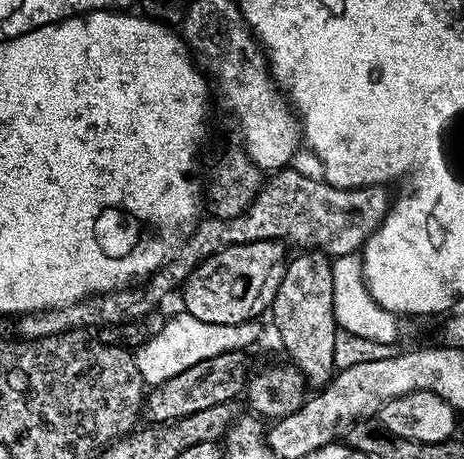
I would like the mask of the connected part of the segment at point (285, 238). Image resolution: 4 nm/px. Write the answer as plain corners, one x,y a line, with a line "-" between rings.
287,167
285,169
280,169
274,172
271,172
269,174
270,177
267,179
266,182
263,180
261,182
260,188
255,192
254,198
252,199
252,203
249,207
247,207
244,212
242,212
240,215
236,215
232,219
220,219
219,217
213,216
213,215
206,215
199,220
198,224
194,227
194,232
191,236
187,237
182,248
178,250
177,253
174,254
173,257
170,258
169,261
166,262
165,265
161,265
158,270
155,271
155,273
151,273
148,280
145,282
146,285
143,287
143,289
138,289
139,287
130,287
127,288
125,291
115,291
113,293
104,293
101,295
91,295
86,298
85,301
77,301
76,303
72,303
71,305
65,305
62,309
47,309
43,312
36,313
33,315
26,315
21,318
22,321
18,325
18,329
23,338
26,339
33,339
36,337
55,337
58,333
68,333
71,331
90,331
90,328
93,327
93,325
118,325
121,323
122,320
127,317
128,320
134,321
137,319
137,317
142,317
145,315
145,313
150,313
153,311
154,308
157,307
158,304
161,303
162,300
165,299
166,296
169,295
170,292
181,290
182,286
185,285
186,280
188,279
188,275
192,275
192,271
194,268
197,267
197,265
203,261
204,259
208,259
212,255
216,255
218,252
220,252
222,249
226,249
229,245
243,245
244,243
256,243
257,241
280,241
285,243
287,246
297,247
299,250
305,251
307,249
318,249
321,251
321,253
325,253
327,257
333,259
335,257
339,257
340,255
348,255
349,253
358,253
359,250
361,250
362,246
365,245
367,239
374,234
380,226
382,226
382,221
384,218
386,218
386,213
390,209
390,206
392,204
392,197
391,194
386,194
386,191
388,191
386,185
362,185
358,189
337,189
335,185
329,185
328,182
324,179
319,179
317,176
314,177
305,177
302,173
297,173
296,170
294,170
294,167

